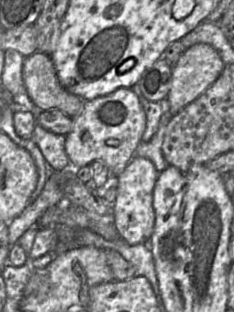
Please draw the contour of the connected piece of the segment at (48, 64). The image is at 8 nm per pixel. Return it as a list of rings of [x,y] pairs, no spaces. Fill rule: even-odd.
[[[36,51],[24,60],[23,81],[38,111],[59,109],[74,118],[83,109],[84,100],[60,84],[51,56]]]

